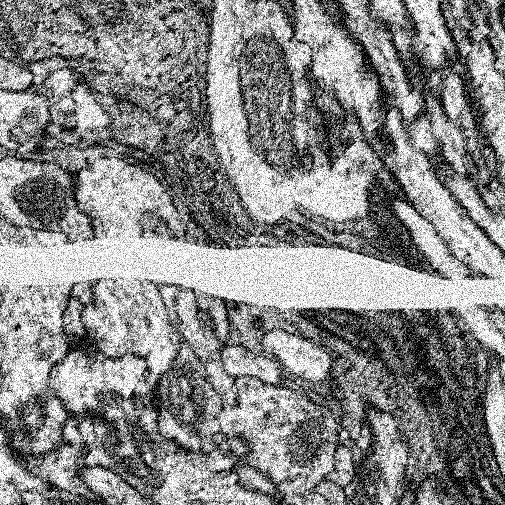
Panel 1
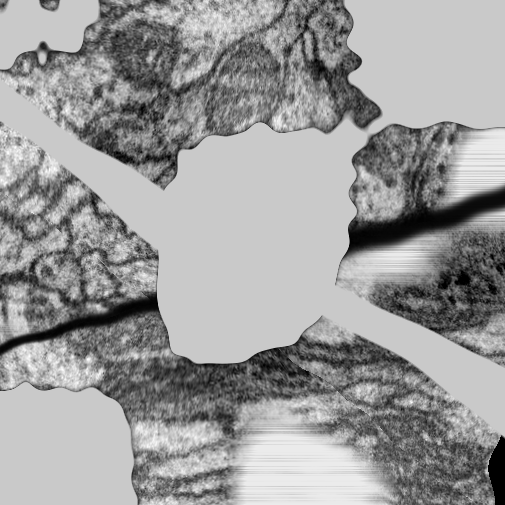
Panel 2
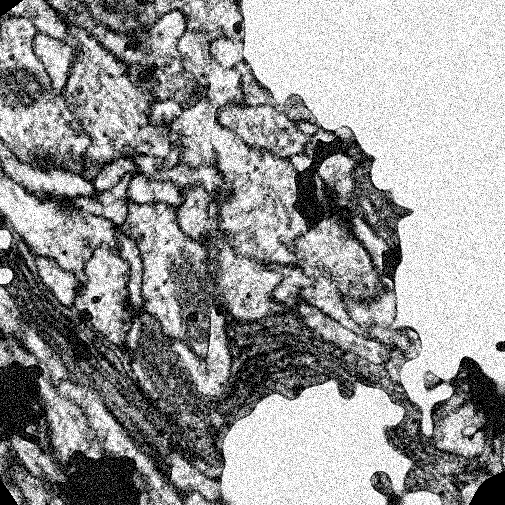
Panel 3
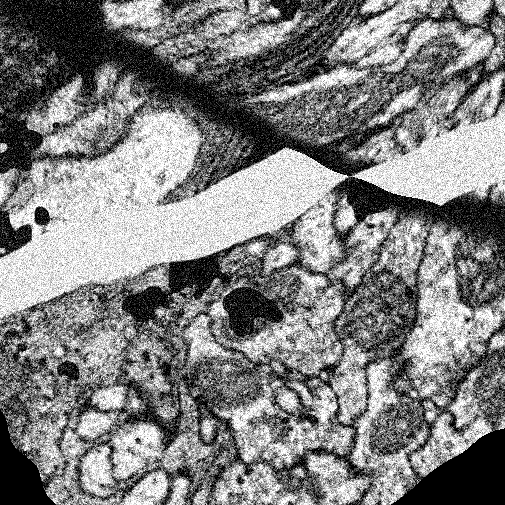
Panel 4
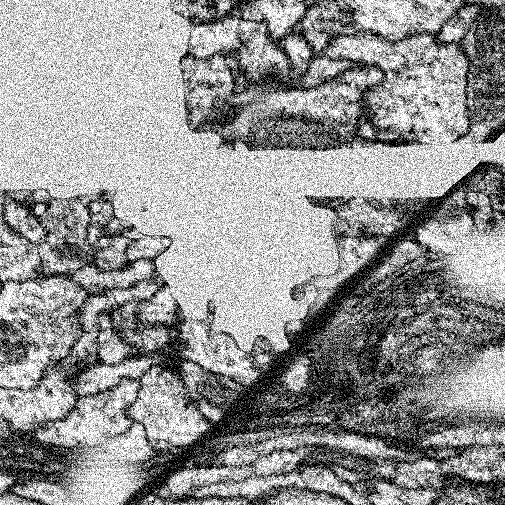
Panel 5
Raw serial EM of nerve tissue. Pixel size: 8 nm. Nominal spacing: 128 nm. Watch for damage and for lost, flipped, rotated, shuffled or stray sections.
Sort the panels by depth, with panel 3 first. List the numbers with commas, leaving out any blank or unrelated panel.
3, 5, 2, 4, 1

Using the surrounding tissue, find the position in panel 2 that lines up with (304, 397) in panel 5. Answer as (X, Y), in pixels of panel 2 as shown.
(258, 360)

